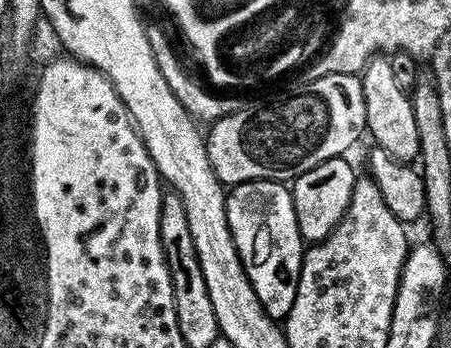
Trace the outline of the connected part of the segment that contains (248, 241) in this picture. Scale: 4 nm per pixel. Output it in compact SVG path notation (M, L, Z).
M271 179L238 183L226 194L225 208L231 237L263 309L272 319L284 321L291 313L291 305L295 305L303 258L292 190L284 182Z

